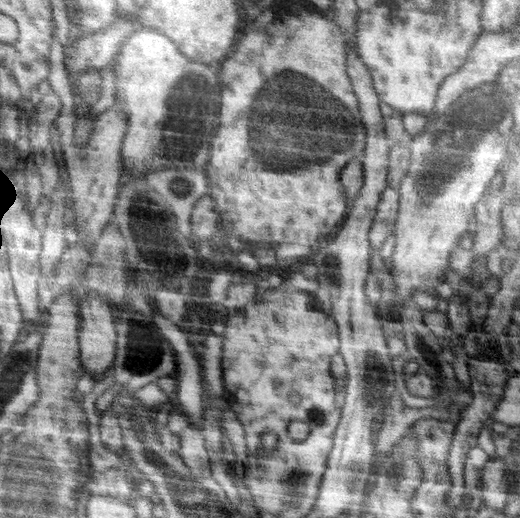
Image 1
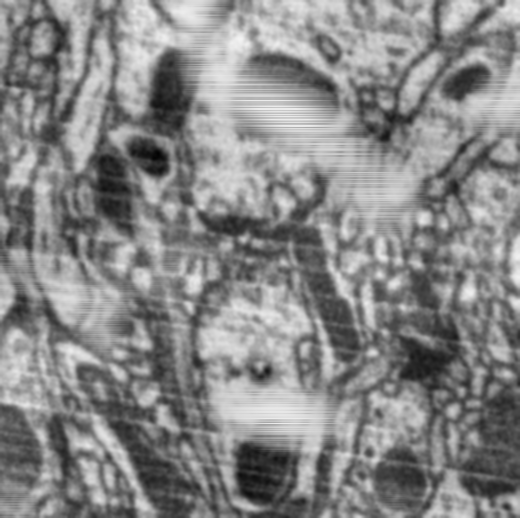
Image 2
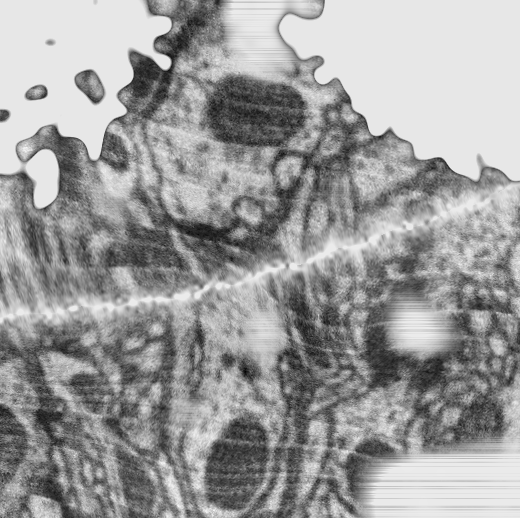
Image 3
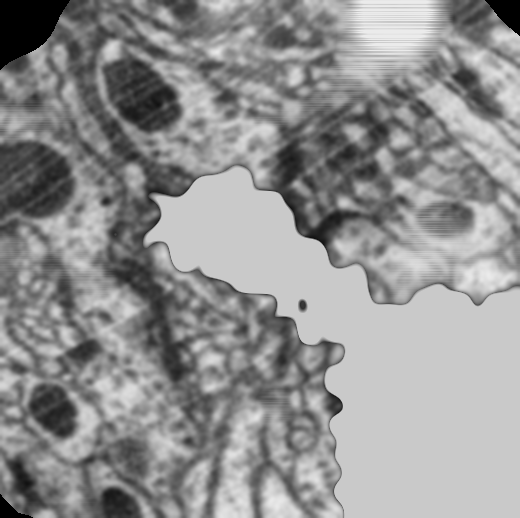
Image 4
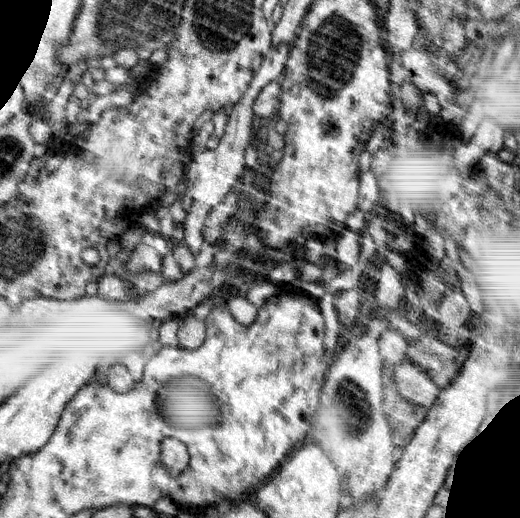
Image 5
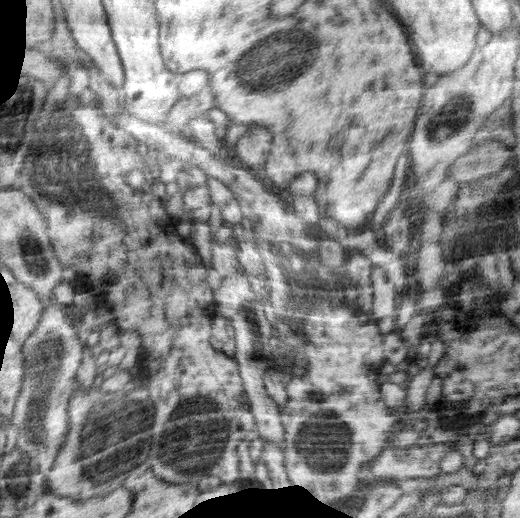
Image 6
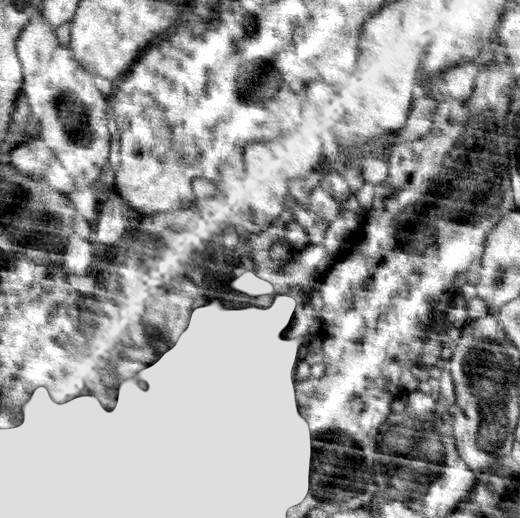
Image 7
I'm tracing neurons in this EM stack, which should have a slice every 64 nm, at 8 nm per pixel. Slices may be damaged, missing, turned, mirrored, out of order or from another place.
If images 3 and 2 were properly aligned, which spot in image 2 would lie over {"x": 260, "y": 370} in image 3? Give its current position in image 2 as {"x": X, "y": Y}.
{"x": 274, "y": 369}

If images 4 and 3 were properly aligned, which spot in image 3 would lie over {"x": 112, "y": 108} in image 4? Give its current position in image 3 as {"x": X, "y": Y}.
{"x": 271, "y": 470}

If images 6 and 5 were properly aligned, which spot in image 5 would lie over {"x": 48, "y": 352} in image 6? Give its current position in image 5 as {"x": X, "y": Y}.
{"x": 38, "y": 72}

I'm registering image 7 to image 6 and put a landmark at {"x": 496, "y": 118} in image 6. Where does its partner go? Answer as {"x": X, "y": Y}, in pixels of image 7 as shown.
{"x": 31, "y": 125}

